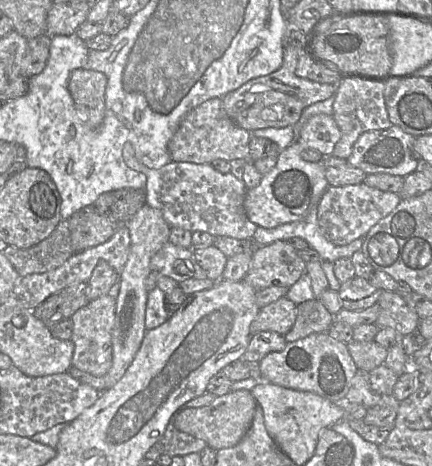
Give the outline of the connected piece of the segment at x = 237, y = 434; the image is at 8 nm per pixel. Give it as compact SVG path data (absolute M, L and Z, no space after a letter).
M236 390L216 397L209 405L198 408L187 408L180 412L175 427L198 439L202 439L215 450L235 446L250 428L257 402L249 390Z

